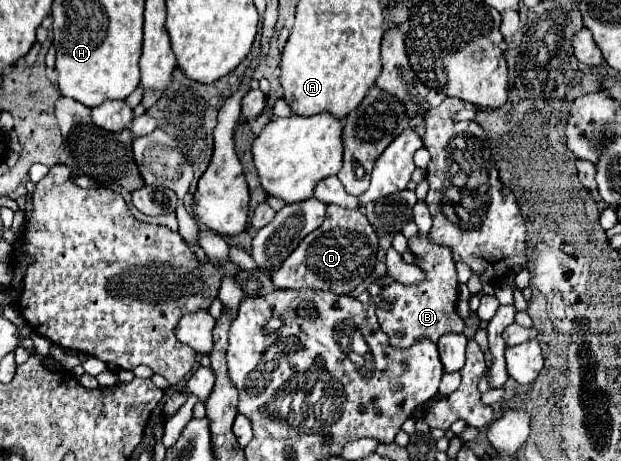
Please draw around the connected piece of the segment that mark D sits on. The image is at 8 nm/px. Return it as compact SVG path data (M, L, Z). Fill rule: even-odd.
M328 205L324 223L300 241L300 245L288 255L286 263L272 275L272 283L278 289L322 289L338 295L354 291L376 265L378 237L362 211L346 211L342 207Z

